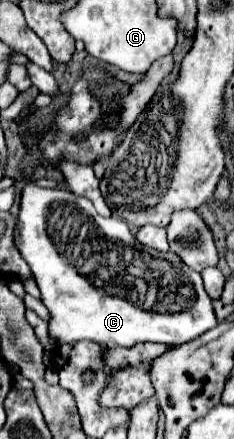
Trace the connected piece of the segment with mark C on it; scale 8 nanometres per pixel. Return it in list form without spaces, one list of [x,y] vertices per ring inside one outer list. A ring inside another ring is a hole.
[[[26,183],[24,191],[22,191],[22,205],[20,205],[20,215],[18,215],[18,225],[16,225],[16,245],[24,257],[24,261],[30,265],[32,273],[34,273],[34,279],[40,287],[40,293],[42,293],[42,303],[50,309],[52,313],[52,321],[48,323],[48,329],[50,329],[50,341],[52,345],[60,345],[60,343],[74,343],[74,341],[82,341],[82,339],[88,339],[88,341],[98,341],[106,347],[112,347],[112,345],[120,345],[120,347],[132,347],[136,343],[144,343],[144,341],[152,341],[152,343],[164,343],[164,345],[180,345],[184,341],[190,341],[192,337],[198,337],[206,331],[210,331],[218,319],[214,321],[214,307],[212,307],[212,299],[208,297],[204,285],[202,285],[202,277],[200,273],[188,269],[180,257],[176,257],[176,253],[168,253],[172,255],[172,267],[180,267],[184,269],[184,287],[174,291],[170,295],[170,289],[168,289],[168,297],[162,297],[158,301],[158,305],[180,305],[180,309],[142,309],[142,307],[136,307],[132,305],[130,301],[122,299],[122,297],[116,297],[116,295],[110,295],[108,291],[104,291],[102,287],[96,287],[86,275],[78,273],[78,269],[68,261],[68,257],[64,255],[64,251],[60,249],[62,245],[56,245],[54,241],[58,239],[58,243],[62,243],[62,235],[52,235],[50,237],[50,231],[48,231],[48,221],[52,221],[54,225],[54,219],[52,219],[52,213],[56,213],[56,223],[58,221],[64,221],[64,223],[58,223],[58,225],[64,225],[62,227],[62,233],[72,233],[72,207],[68,205],[72,201],[72,197],[69,191],[64,189],[42,189],[42,187],[36,187],[34,183]]]

